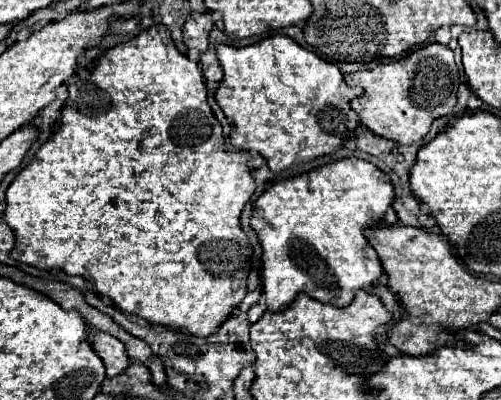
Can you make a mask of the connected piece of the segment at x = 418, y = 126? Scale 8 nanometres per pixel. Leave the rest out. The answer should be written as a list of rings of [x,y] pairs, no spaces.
[[[438,42],[428,44],[398,62],[352,72],[344,80],[346,84],[358,84],[364,88],[364,94],[350,102],[350,108],[358,114],[360,124],[376,136],[394,140],[398,144],[420,142],[428,134],[432,120],[450,114],[456,106],[456,92],[460,84],[454,52]]]

